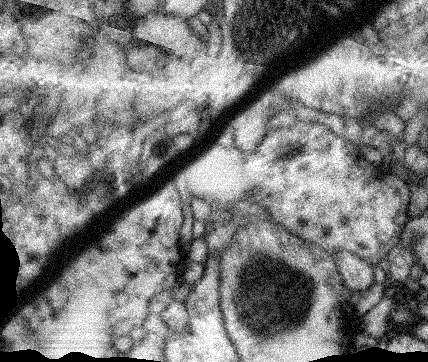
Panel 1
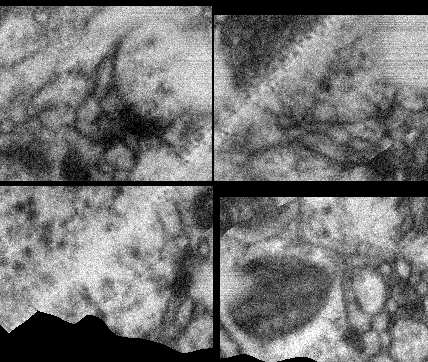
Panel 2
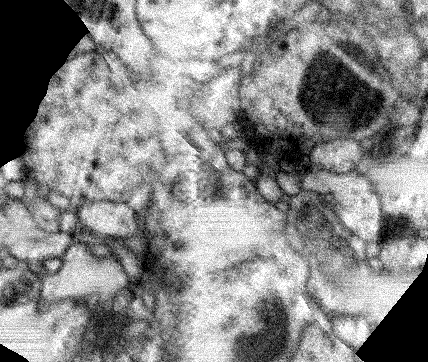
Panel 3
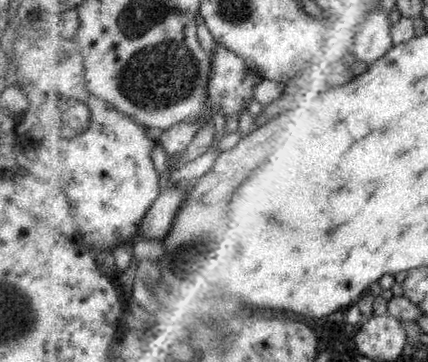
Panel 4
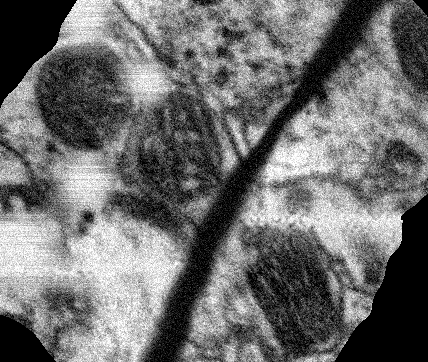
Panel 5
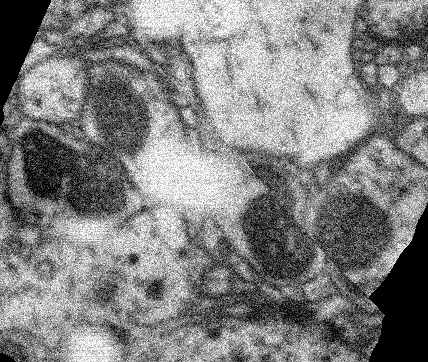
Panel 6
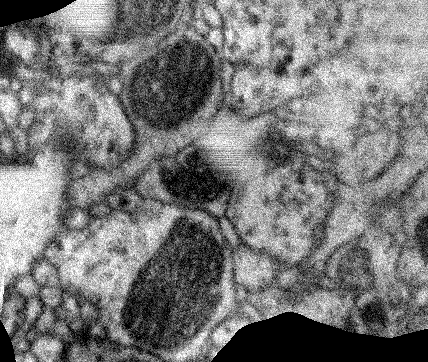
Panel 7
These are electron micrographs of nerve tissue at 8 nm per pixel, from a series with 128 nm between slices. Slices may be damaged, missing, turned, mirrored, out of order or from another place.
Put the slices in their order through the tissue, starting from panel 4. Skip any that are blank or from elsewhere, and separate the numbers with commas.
4, 6, 5, 7, 2, 1, 3

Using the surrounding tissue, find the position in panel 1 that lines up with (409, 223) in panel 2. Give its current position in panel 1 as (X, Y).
(401, 229)

